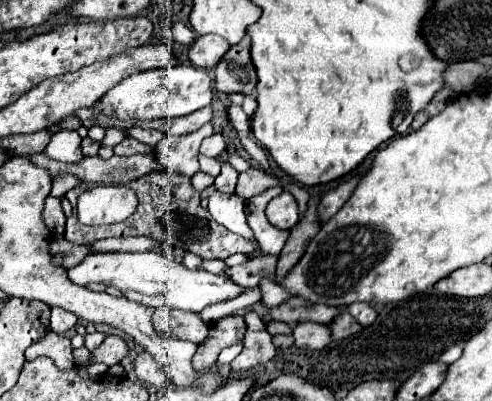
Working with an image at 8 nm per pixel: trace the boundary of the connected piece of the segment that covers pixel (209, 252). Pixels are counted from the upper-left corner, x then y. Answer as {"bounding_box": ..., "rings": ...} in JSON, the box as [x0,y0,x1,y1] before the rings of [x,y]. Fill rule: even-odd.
{"bounding_box":[66,171,258,259],"rings":[[[158,171],[158,173],[144,175],[136,179],[134,183],[130,183],[130,189],[134,189],[134,193],[138,195],[140,205],[136,213],[122,223],[108,225],[108,227],[88,227],[88,225],[82,225],[76,215],[72,215],[66,221],[66,239],[78,245],[90,245],[104,237],[146,235],[162,245],[184,247],[184,251],[190,251],[202,259],[226,259],[228,255],[234,255],[234,253],[250,253],[258,249],[258,243],[250,243],[244,237],[234,235],[226,231],[222,225],[214,223],[210,213],[202,209],[200,203],[196,205],[196,199],[174,199],[174,187],[170,179],[172,179],[170,175]],[[212,225],[214,225],[214,237],[212,237]]]}

